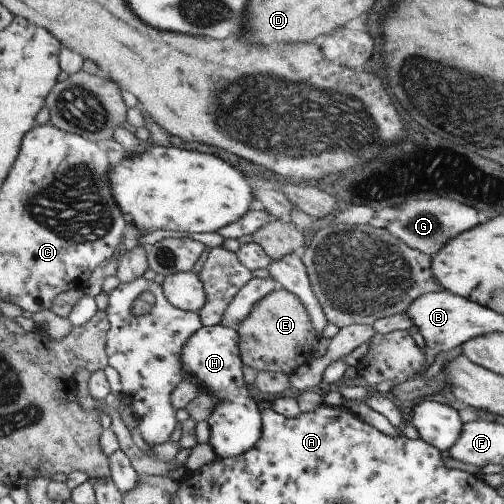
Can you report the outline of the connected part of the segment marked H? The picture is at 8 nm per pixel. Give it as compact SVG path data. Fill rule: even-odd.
M225 324L201 327L185 346L182 362L187 376L195 377L204 390L221 400L213 417L208 420L211 427L209 443L214 448L215 456L221 459L236 458L256 448L264 436L264 422L262 412L259 412L257 402L251 398L247 382L243 380L245 364L240 356L238 329Z

